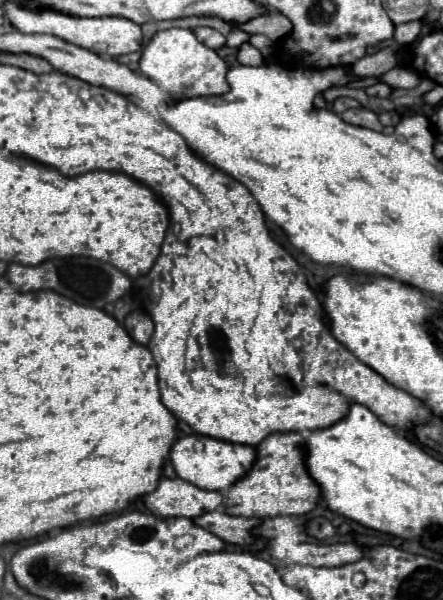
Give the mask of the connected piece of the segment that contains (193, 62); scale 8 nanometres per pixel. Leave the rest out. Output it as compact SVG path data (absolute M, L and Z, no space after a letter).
M170 28L156 32L146 44L140 60L140 72L168 90L174 98L200 98L200 96L222 96L230 90L226 82L228 64L212 50L206 48L190 30Z

